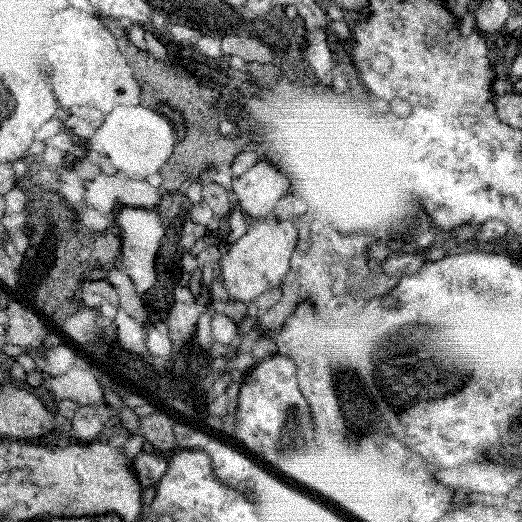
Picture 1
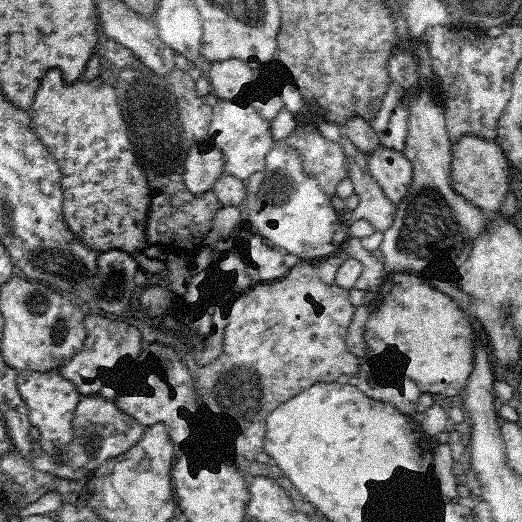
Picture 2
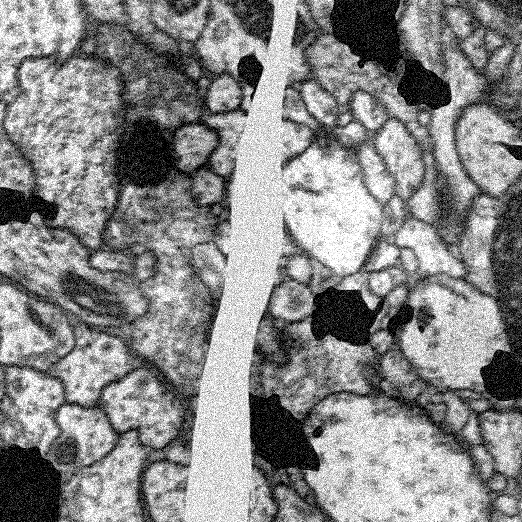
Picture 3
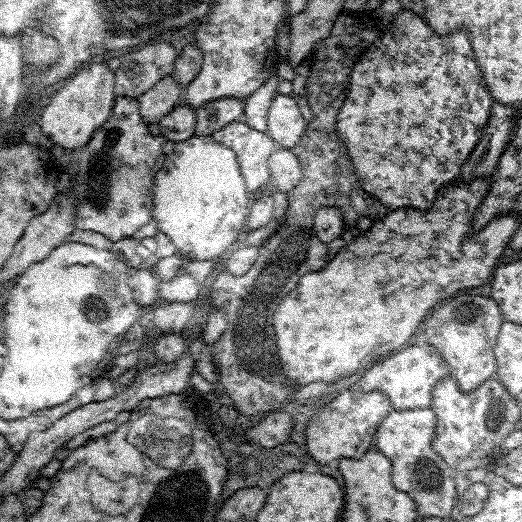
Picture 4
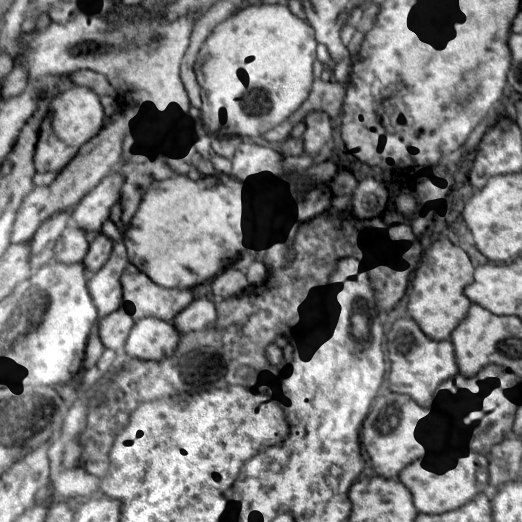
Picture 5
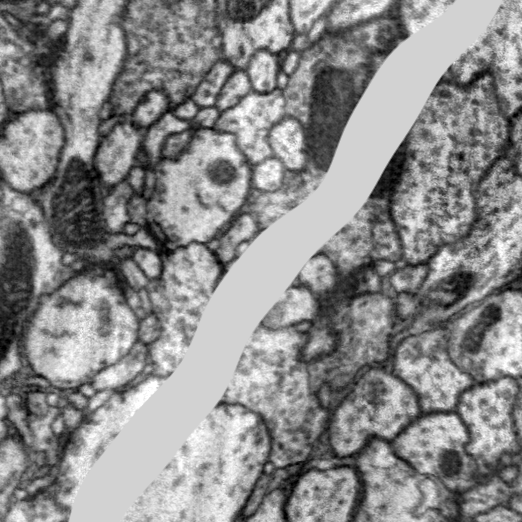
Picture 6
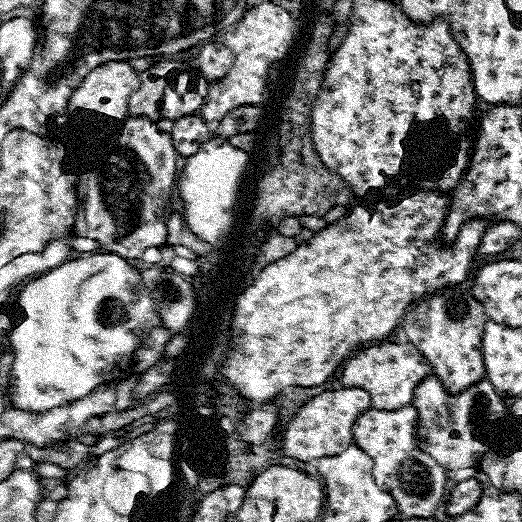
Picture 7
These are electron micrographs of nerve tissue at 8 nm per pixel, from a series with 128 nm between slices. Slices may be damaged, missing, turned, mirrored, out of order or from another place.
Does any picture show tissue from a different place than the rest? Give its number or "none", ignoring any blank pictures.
1

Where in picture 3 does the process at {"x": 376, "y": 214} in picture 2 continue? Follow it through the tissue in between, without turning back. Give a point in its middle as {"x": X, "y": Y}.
{"x": 434, "y": 258}

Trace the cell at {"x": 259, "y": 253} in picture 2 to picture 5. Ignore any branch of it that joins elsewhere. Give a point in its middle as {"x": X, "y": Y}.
{"x": 231, "y": 282}

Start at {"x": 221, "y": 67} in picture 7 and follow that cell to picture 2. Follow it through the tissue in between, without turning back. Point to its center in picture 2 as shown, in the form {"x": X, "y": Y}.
{"x": 360, "y": 132}

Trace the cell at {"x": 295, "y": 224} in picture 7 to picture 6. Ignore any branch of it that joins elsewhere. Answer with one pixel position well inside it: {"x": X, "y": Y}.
{"x": 410, "y": 280}

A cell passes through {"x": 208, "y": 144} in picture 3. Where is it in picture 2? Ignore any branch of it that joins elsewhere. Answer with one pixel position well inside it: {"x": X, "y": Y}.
{"x": 204, "y": 165}

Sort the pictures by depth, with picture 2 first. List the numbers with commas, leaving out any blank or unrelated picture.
2, 6, 3, 5, 4, 7

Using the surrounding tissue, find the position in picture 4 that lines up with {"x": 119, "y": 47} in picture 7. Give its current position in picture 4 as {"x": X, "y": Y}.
{"x": 104, "y": 43}

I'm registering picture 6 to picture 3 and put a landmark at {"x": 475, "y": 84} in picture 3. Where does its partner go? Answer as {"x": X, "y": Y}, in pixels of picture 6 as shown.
{"x": 50, "y": 68}

